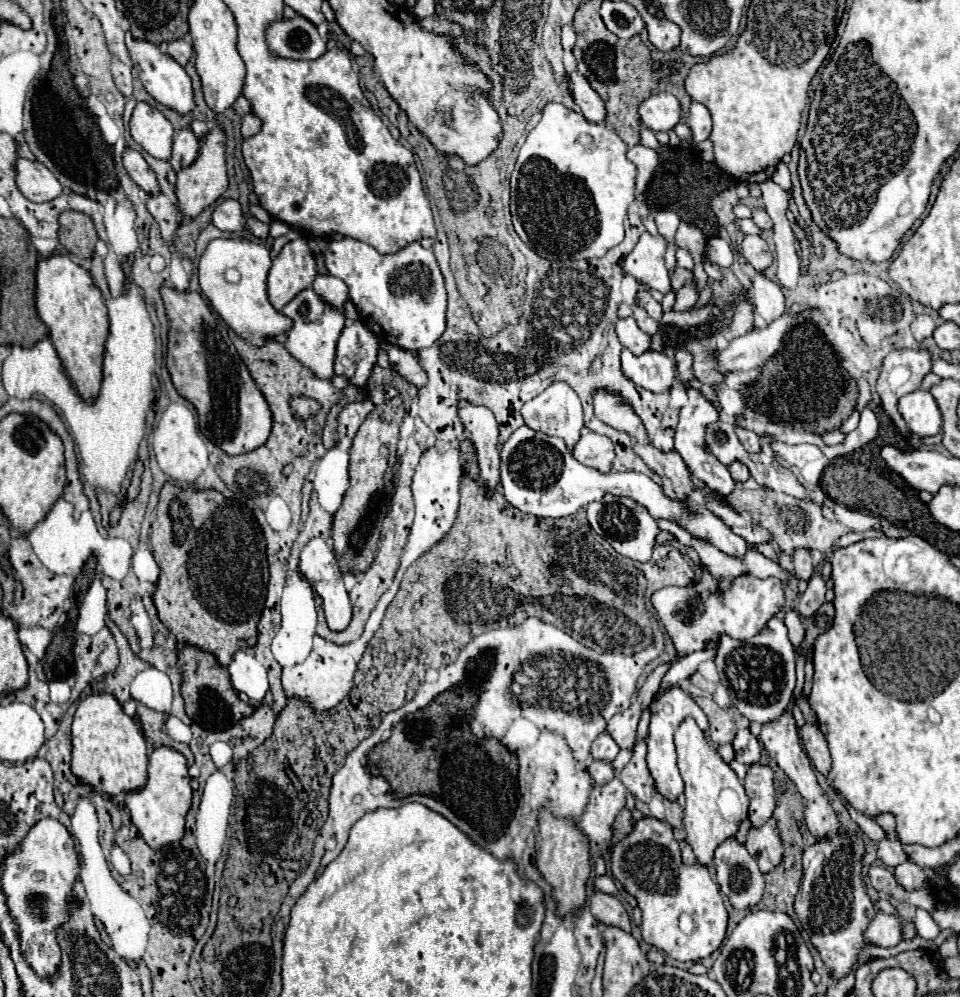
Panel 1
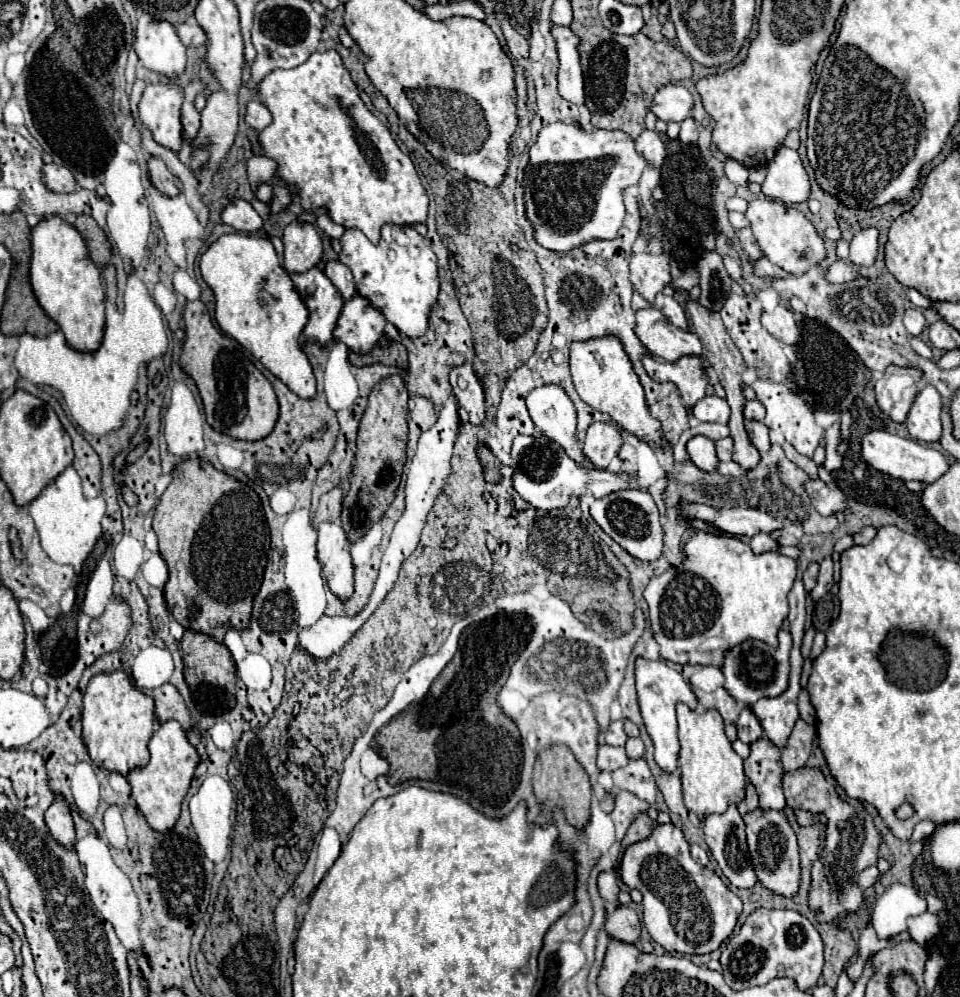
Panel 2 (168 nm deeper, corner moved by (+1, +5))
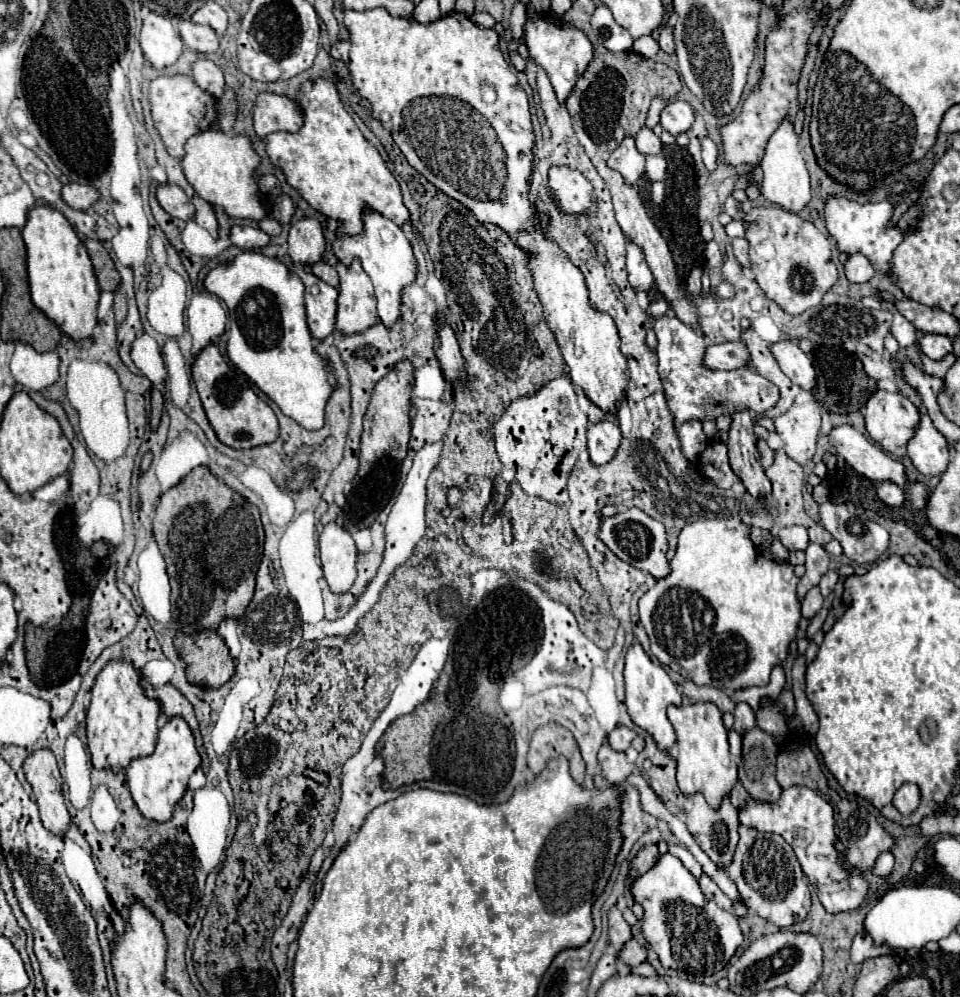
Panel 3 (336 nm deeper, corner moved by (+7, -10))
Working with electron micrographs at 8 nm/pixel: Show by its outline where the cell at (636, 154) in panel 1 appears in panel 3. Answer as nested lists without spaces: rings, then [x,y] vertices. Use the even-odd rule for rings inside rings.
[[[641,127],[639,133],[635,135],[635,141],[637,141],[637,149],[643,153],[643,155],[655,155],[655,153],[661,153],[661,139],[653,133],[653,129],[649,127]]]

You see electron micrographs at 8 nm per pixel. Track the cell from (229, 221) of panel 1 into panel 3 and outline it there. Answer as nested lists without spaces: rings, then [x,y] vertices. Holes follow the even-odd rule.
[[[235,225],[231,229],[231,243],[239,249],[247,249],[247,251],[253,251],[253,249],[261,249],[269,243],[269,235],[261,229],[255,229],[251,225]]]

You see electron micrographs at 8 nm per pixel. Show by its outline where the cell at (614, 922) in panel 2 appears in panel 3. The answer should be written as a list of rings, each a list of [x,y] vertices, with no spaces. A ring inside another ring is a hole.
[[[631,939],[625,945],[625,949],[619,953],[619,961],[625,965],[633,965],[633,967],[641,965],[645,959],[647,959],[647,949],[641,943],[637,943],[635,939]]]

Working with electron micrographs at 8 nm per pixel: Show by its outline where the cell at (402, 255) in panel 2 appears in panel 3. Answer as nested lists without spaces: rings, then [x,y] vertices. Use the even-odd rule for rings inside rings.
[[[363,211],[363,231],[359,235],[341,235],[333,241],[333,251],[341,263],[349,263],[349,259],[359,257],[365,273],[373,281],[375,297],[377,297],[377,313],[385,327],[391,327],[397,321],[399,305],[401,305],[401,289],[413,283],[417,275],[417,261],[413,259],[411,243],[399,225],[391,219],[383,217],[377,211]]]

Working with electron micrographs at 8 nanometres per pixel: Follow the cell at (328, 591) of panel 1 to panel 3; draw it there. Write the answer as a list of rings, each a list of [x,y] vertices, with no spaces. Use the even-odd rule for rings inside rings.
[[[327,523],[319,535],[319,549],[325,579],[333,593],[347,591],[357,577],[357,547],[349,531],[337,523]]]

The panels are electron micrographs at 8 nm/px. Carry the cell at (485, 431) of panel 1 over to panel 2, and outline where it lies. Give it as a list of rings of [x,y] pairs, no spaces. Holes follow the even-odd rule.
[[[463,364],[451,370],[451,386],[459,406],[467,412],[469,422],[473,426],[483,426],[487,420],[487,406],[485,406],[485,390],[479,378],[471,372],[469,364]]]

